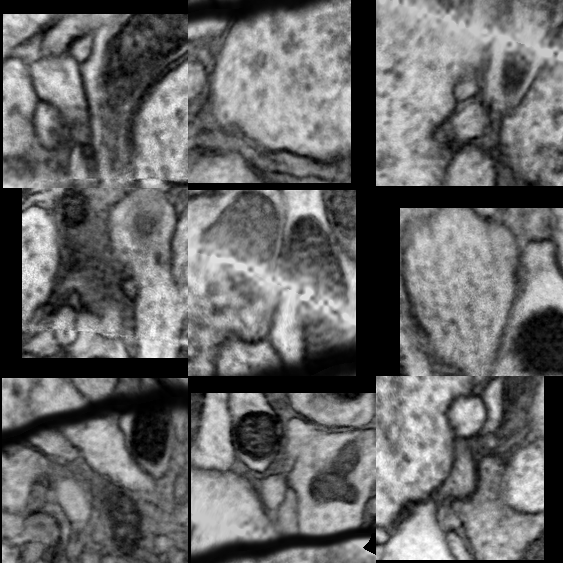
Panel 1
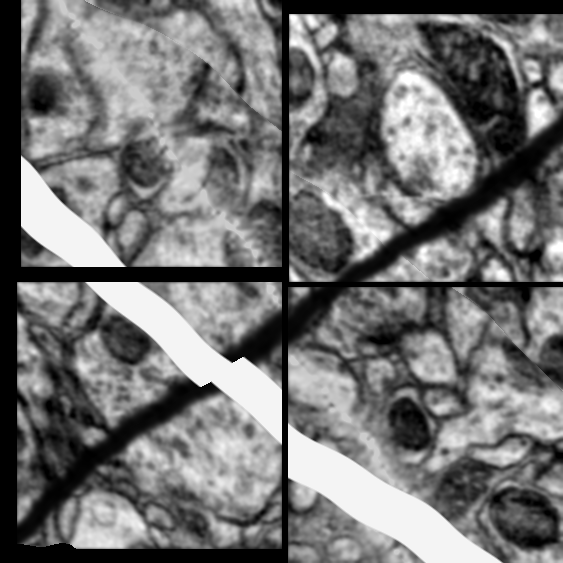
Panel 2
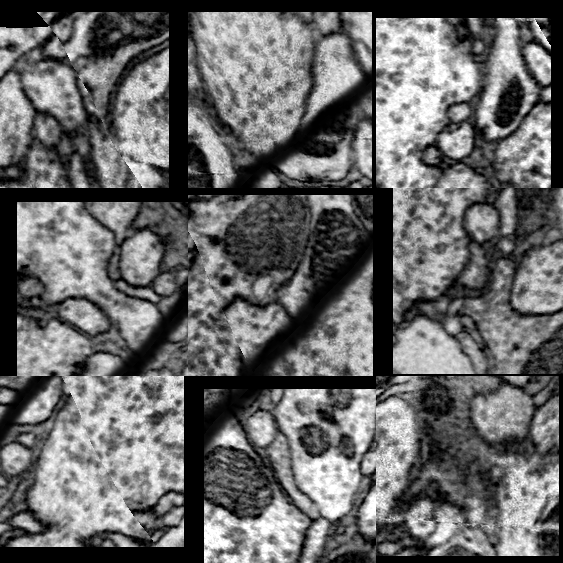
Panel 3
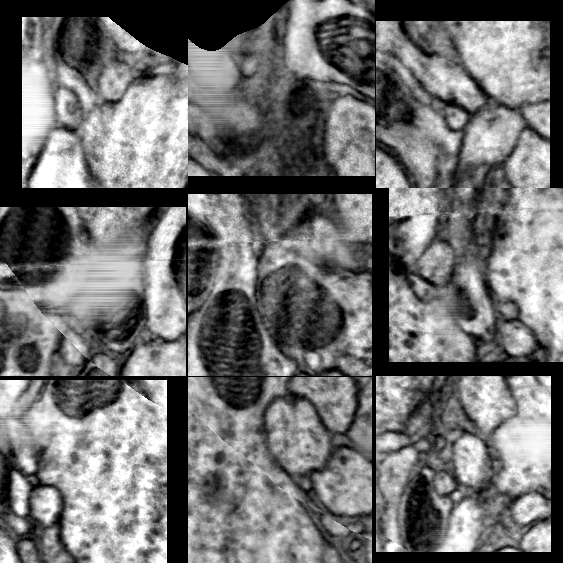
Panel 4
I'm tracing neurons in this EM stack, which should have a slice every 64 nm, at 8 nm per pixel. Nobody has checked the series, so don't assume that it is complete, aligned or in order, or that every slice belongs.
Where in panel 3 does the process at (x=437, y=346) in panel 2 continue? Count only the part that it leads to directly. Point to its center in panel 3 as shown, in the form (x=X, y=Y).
(x=141, y=256)

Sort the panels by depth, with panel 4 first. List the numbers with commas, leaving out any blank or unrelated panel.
4, 3, 1, 2

